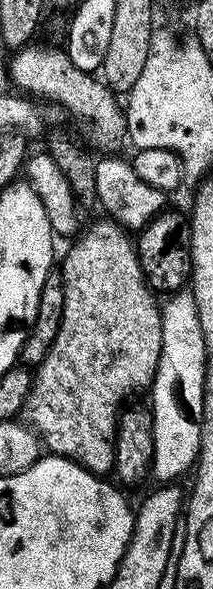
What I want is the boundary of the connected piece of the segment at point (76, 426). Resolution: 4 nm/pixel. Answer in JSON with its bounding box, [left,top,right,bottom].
[24,217,162,477]

